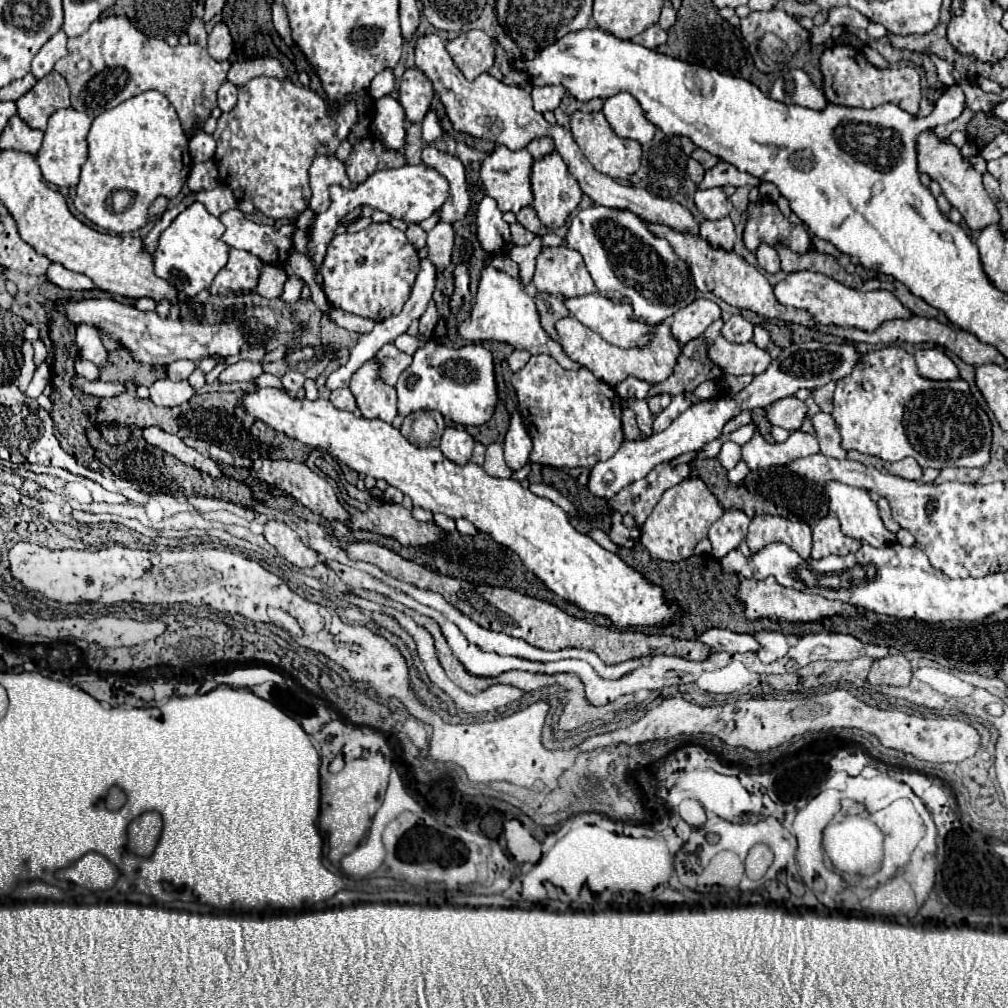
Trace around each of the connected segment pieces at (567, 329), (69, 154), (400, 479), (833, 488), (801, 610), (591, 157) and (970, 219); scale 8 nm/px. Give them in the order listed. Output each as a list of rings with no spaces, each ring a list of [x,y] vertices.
[[[571,316],[557,320],[555,330],[559,334],[559,342],[561,342],[565,354],[571,360],[579,362],[581,366],[589,368],[599,380],[603,380],[611,386],[623,382],[627,376],[641,378],[649,384],[657,384],[657,382],[665,380],[673,372],[675,360],[681,350],[679,342],[675,338],[671,338],[669,324],[665,324],[665,322],[659,322],[657,326],[653,326],[653,338],[647,342],[647,346],[635,346],[635,348],[619,348],[619,346],[609,344],[599,334],[595,334],[593,330],[589,330],[587,326],[583,326],[579,320],[575,320]]]
[[[61,108],[57,112],[51,114],[49,118],[49,126],[45,130],[45,138],[43,138],[43,146],[37,152],[37,162],[41,166],[41,174],[47,182],[55,184],[55,186],[77,186],[79,182],[79,172],[81,166],[87,158],[87,142],[85,136],[91,128],[91,118],[83,112],[77,112],[73,108]]]
[[[259,388],[243,392],[241,406],[245,406],[255,420],[267,422],[275,432],[307,446],[323,448],[359,474],[377,480],[383,478],[389,486],[407,494],[413,506],[441,512],[451,518],[471,520],[477,530],[511,548],[527,570],[541,578],[549,590],[585,612],[603,614],[619,628],[665,626],[673,620],[677,604],[667,604],[659,586],[649,584],[617,554],[607,552],[587,534],[577,532],[559,506],[547,498],[535,496],[517,480],[493,478],[473,462],[457,466],[447,460],[439,448],[413,446],[391,424],[359,418],[353,412],[335,408],[323,398],[307,400],[295,398],[283,388]]]
[[[829,482],[825,484],[825,494],[829,498],[829,512],[839,518],[843,534],[865,540],[871,546],[885,546],[897,542],[895,534],[891,534],[883,526],[877,504],[871,500],[865,488]]]
[[[767,578],[767,580],[743,580],[739,586],[739,600],[745,602],[745,616],[749,620],[755,618],[775,618],[775,620],[789,620],[789,622],[815,622],[827,616],[835,616],[835,614],[843,614],[843,616],[857,616],[857,608],[845,602],[835,602],[835,600],[827,600],[823,596],[817,594],[805,594],[793,588],[783,588],[775,582],[775,578]]]
[[[577,110],[575,114],[571,114],[569,124],[571,124],[571,134],[573,134],[577,146],[583,150],[585,158],[593,164],[593,168],[595,168],[597,172],[607,174],[607,176],[611,176],[611,178],[615,178],[615,180],[619,180],[619,178],[621,178],[621,180],[623,180],[623,178],[629,178],[631,174],[637,172],[639,160],[641,160],[641,144],[635,142],[635,140],[619,138],[619,136],[611,130],[609,122],[605,120],[605,116],[603,116],[601,112],[591,112],[591,114],[587,114],[587,112]]]
[[[923,130],[917,138],[917,164],[919,164],[919,172],[929,174],[931,180],[937,180],[941,184],[943,194],[961,212],[963,220],[967,222],[967,226],[971,230],[983,230],[985,226],[999,222],[999,218],[1001,218],[999,210],[997,210],[995,202],[989,198],[989,194],[985,192],[985,188],[981,184],[981,174],[977,174],[969,166],[969,162],[961,158],[957,146],[941,140],[939,136],[935,136],[933,130]]]

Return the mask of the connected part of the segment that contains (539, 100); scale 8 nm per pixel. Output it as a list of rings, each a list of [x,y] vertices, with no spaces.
[[[535,86],[533,88],[533,106],[537,112],[555,110],[565,96],[563,86]]]

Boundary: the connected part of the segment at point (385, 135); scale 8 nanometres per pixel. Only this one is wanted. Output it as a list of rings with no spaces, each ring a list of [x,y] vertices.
[[[385,96],[375,102],[375,118],[371,132],[391,150],[403,150],[405,146],[405,112],[397,100]]]

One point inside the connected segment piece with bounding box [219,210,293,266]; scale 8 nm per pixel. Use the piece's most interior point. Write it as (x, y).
(272, 246)

